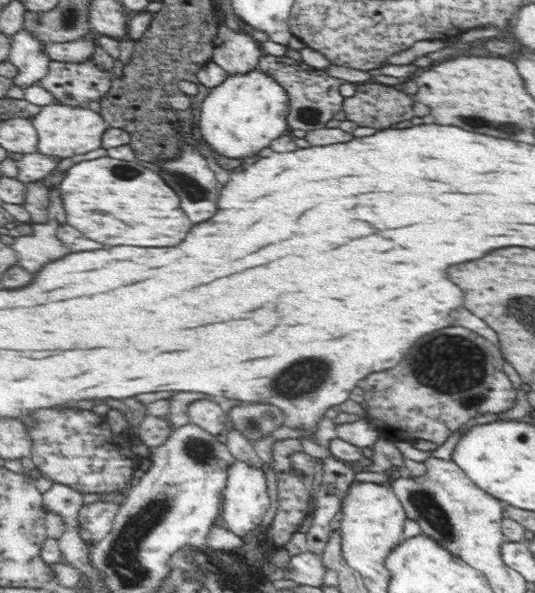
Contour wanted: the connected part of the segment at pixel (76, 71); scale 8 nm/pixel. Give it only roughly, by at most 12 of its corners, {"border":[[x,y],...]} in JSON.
{"border":[[51,61],[38,85],[59,103],[86,105],[106,95],[112,71]]}

